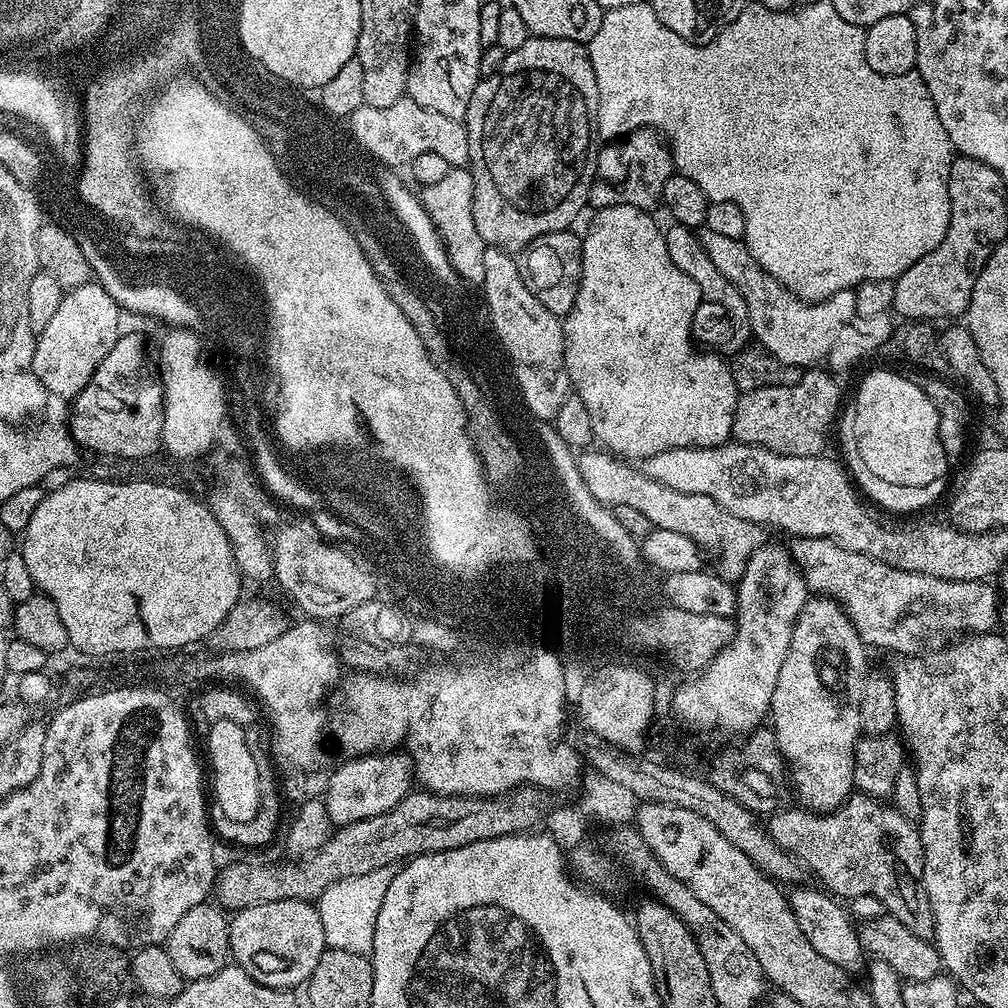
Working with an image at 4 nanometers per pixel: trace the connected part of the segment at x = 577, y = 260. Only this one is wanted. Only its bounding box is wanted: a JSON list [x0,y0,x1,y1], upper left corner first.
[518,230,584,318]

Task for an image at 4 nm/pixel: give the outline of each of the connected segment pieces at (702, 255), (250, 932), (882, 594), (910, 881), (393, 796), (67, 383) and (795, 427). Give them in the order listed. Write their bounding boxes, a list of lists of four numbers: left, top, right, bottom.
[[663,222,750,349],[228,900,325,990],[791,536,998,654],[767,794,935,940],[322,751,413,825],[32,282,122,402],[732,370,840,456]]

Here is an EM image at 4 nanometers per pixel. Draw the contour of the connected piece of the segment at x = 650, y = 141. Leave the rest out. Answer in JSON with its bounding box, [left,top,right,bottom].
[588,128,674,210]

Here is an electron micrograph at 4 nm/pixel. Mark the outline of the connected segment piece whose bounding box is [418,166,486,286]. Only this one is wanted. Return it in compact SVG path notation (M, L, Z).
M452 166L449 173L438 182L421 187L418 192L421 206L425 208L430 221L437 228L449 255L450 264L457 272L459 279L465 284L483 285L486 278L486 247L482 234L478 234L478 226L474 226L474 178L471 171L464 166Z

